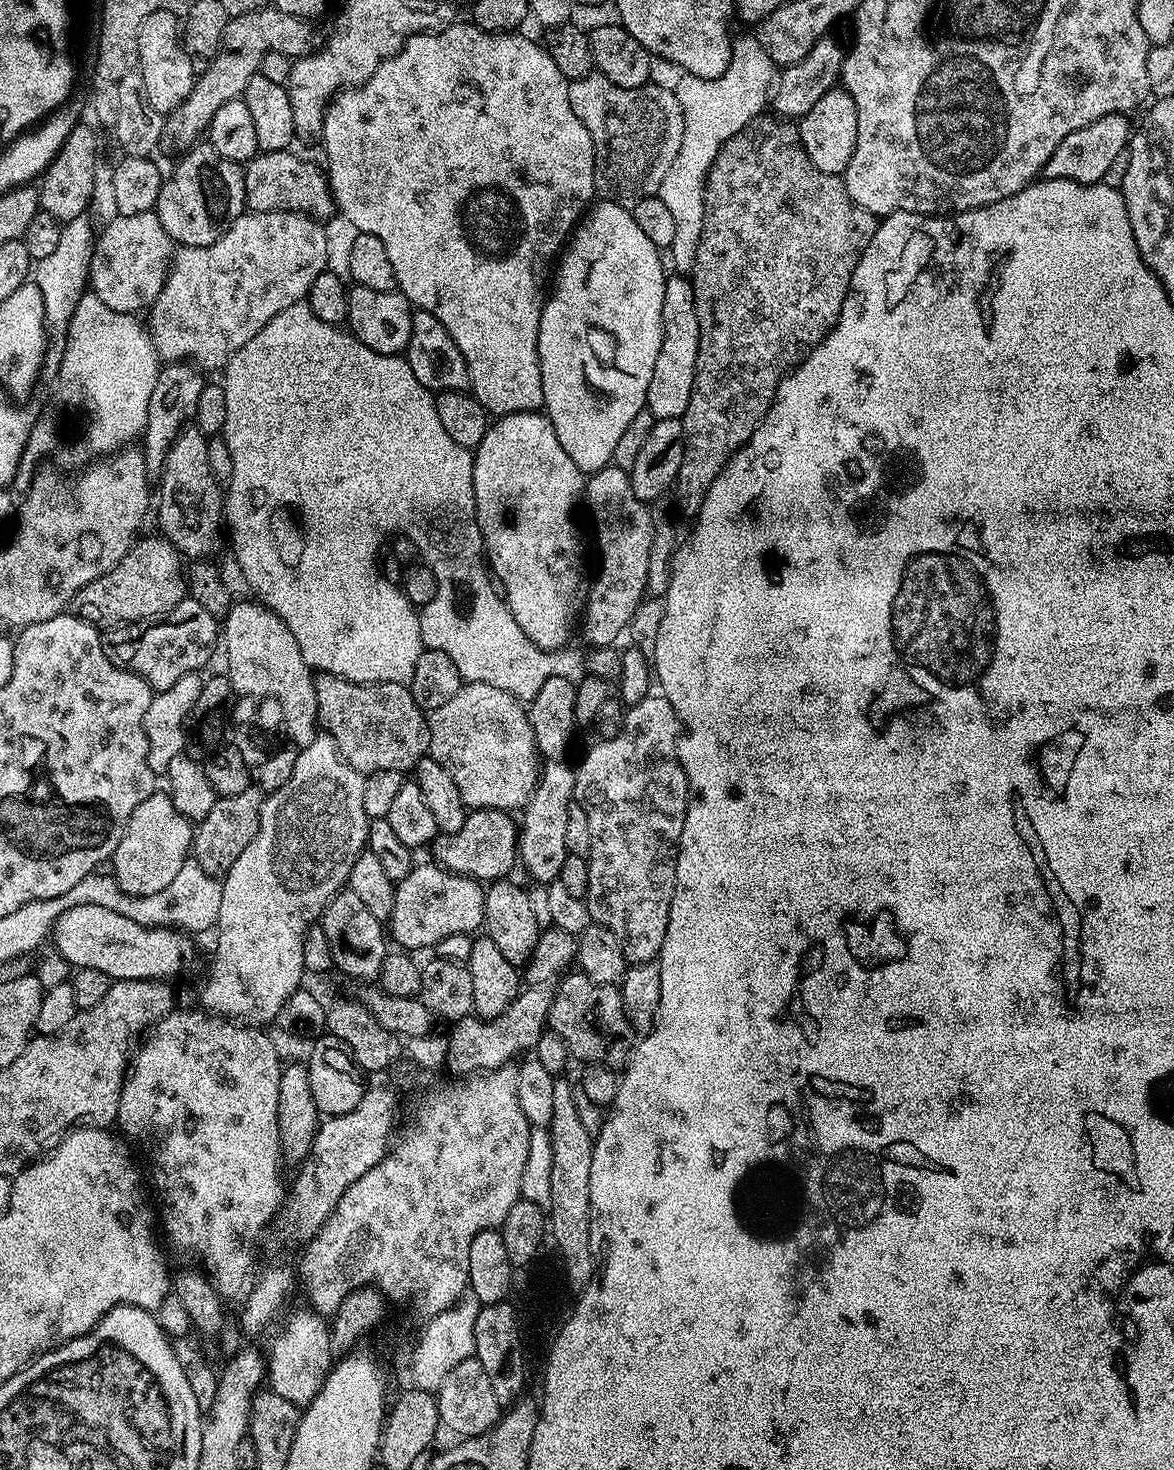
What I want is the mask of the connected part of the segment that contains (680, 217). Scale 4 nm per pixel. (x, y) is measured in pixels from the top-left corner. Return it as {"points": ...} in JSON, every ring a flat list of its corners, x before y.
{"points":[[737,35,732,42,730,66,726,66,726,70,718,78,707,80,687,74,679,78,681,80,674,84,674,91,684,115,682,150,678,150,678,158,674,158,674,166,670,166,666,178,662,178,658,195,662,202,666,202,670,214,674,214,671,267,673,264,677,273,688,274,696,265,702,238,704,183,708,181,710,166,718,158,722,146,730,138,741,135,761,115,759,112,769,107,778,79,778,66,770,58,770,54,762,50,755,35]]}

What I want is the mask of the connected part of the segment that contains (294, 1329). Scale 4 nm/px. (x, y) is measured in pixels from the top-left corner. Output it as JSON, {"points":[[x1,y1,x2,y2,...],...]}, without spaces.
{"points":[[303,1307,289,1314,288,1321,281,1326,280,1333,273,1338,272,1345,269,1346,268,1352,266,1351,266,1380,271,1391,282,1394,286,1402,294,1402,297,1406,306,1406,316,1397,328,1380,334,1363,329,1321,311,1307]]}

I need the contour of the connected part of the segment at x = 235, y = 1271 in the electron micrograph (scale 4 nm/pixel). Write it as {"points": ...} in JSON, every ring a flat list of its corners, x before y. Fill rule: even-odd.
{"points":[[173,1010,168,1013,167,1016,163,1016,156,1025,147,1033,146,1039,137,1047,131,1061,130,1067,126,1073,126,1079,124,1082,124,1089,120,1091,120,1105,118,1106,118,1114,116,1115,116,1124,118,1128,121,1128,138,1147,144,1151,144,1156,148,1159,148,1164,152,1167,152,1184,156,1187,156,1192,160,1195,160,1204,164,1207,164,1228,168,1231,168,1240,177,1248,180,1252,196,1252,200,1251,200,1256,204,1259,203,1271,206,1273,212,1285,216,1287,216,1293,221,1298,228,1298,228,1296,248,1296,244,1300,244,1309,240,1312,240,1324,248,1332,260,1332,280,1311,284,1308,284,1303,288,1300,288,1295,292,1292,292,1287,295,1289,298,1284,297,1277,288,1268,264,1268,261,1272,256,1272,256,1243,260,1240,260,1235,263,1234,264,1228,266,1229,275,1220,280,1208,283,1207,286,1199,286,1182,284,1186,284,1180,280,1177,280,1164,282,1165,282,1153,280,1151,280,1127,278,1126,278,1082,280,1081,280,1070,282,1067,282,1059,276,1053,276,1044,270,1037,264,1033,265,1029,260,1026,249,1026,244,1022,237,1022,232,1018,225,1018,223,1016,215,1015,207,1010,199,1010,200,1012,179,1012,179,1010]]}

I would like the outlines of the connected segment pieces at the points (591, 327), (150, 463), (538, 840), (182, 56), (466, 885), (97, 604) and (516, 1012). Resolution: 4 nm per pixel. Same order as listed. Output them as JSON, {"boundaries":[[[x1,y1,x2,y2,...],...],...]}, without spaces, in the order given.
{"boundaries":[[[601,199,599,202,593,203,587,215,575,225,574,231,559,257,558,267,554,272,556,285,553,288,551,285,550,291,547,293,542,318,538,326,538,362,542,374,543,411,546,413,548,421,554,426,554,434,558,434,558,442,562,442,562,450,566,450,566,454,570,454,570,458,574,458,580,471,585,474,597,472,599,468,607,468,612,464,612,455,614,449,618,447,618,438,622,438,626,426,630,426,633,418,645,411,648,403,650,378,654,378,654,362,658,362,658,350,662,350,662,338,664,337,662,298,666,294,666,271,664,272,666,260,665,257,663,260,660,256,663,256,661,249,656,248,654,242,650,242,650,238,646,238,646,233,638,227,638,222,623,203]],[[168,362,163,365,150,393,150,406,146,414,146,426,142,437,142,451,149,474,160,474,164,470,166,454,178,438,178,434,195,417,198,398,202,398,206,380,201,369,188,362]],[[549,760,540,769,540,778,532,797,522,809,518,820,518,864,540,886,559,881,562,862,570,855,566,846,566,818,570,818,570,805,574,803,576,773,573,765,564,760]],[[157,10,141,22,136,41,140,59,138,71,142,74,142,82,146,82,146,98,150,98,150,106,165,114,182,106,182,102,196,85,198,72,197,69,192,69,193,57,184,48,181,17,174,12]],[[435,862,427,863,417,863,412,872,396,884,394,910,386,921,391,939,396,939,400,943,397,945,404,950,435,949,442,938,463,932,475,933,475,928,479,929,484,923,484,888,481,881,441,868]],[[155,535,145,540,144,537,137,539,116,568,82,586,72,600,71,611,86,622,107,630,121,624,137,624,139,620,159,620,174,610,174,606,186,598,188,591,186,564,182,553,173,544,163,535]],[[528,986,516,997,516,1001,502,1014,498,1014,492,1020,481,1020,475,1014,468,1015,462,1020,455,1021,451,1025,452,1032,448,1036,448,1060,447,1071,452,1071,456,1078,467,1078,473,1074,492,1072,504,1064,511,1064,517,1058,519,1052,535,1049,540,1035,544,1033,548,1024,548,1011,552,1005,552,992,544,986]]]}

